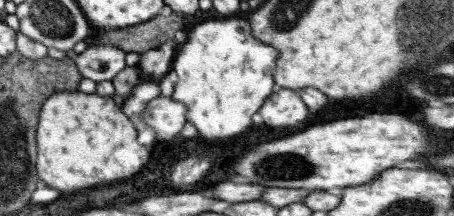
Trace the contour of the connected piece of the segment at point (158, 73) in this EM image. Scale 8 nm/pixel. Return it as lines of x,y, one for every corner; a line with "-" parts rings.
162,43
156,48
147,50
140,54
138,64
145,78
152,81
159,81
172,74
172,64
175,57
176,47
167,43

